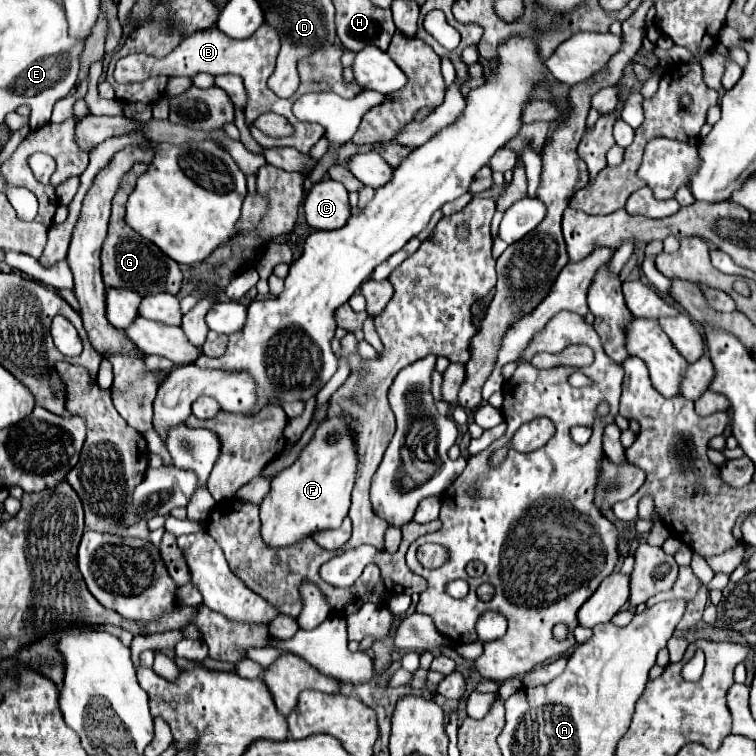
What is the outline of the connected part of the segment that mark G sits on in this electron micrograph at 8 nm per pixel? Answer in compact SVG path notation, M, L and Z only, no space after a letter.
M136 163L130 173L124 175L122 179L122 187L118 189L118 193L114 195L114 203L112 203L112 217L110 217L110 229L108 229L108 239L102 247L102 277L104 277L104 285L106 287L118 287L118 289L132 289L136 293L144 295L156 295L160 291L166 291L170 295L176 295L182 287L182 271L178 267L176 261L172 261L168 255L164 255L154 243L146 241L144 237L140 237L134 229L130 229L124 223L124 213L126 213L126 199L132 193L134 185L136 185L136 177L142 175L146 171L144 163Z

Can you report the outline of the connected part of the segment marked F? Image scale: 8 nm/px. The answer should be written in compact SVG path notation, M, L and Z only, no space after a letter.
M340 419L322 421L298 461L270 481L270 491L260 503L260 535L264 543L270 547L290 547L316 531L340 527L350 509L356 465L358 459L348 427Z

